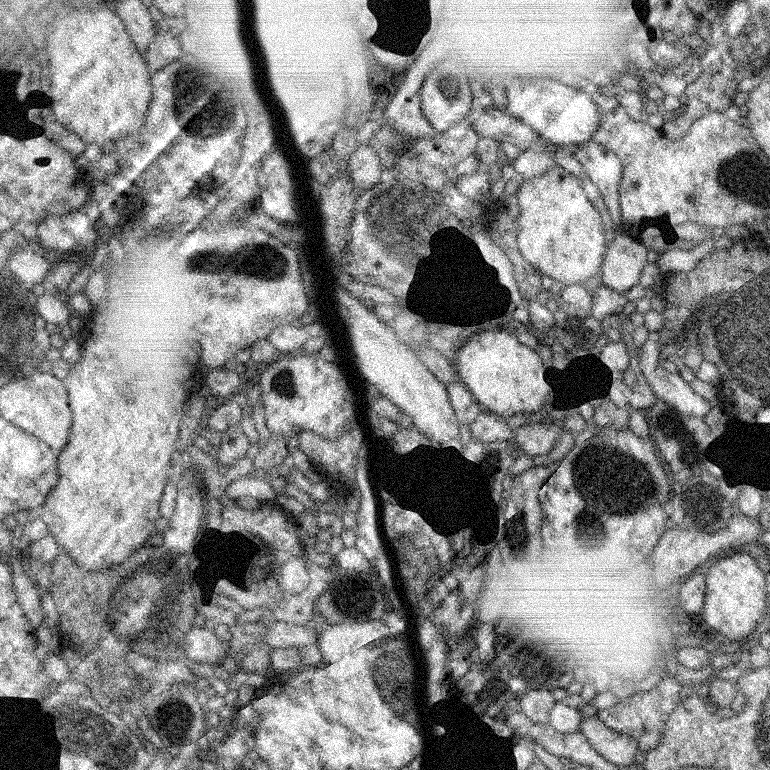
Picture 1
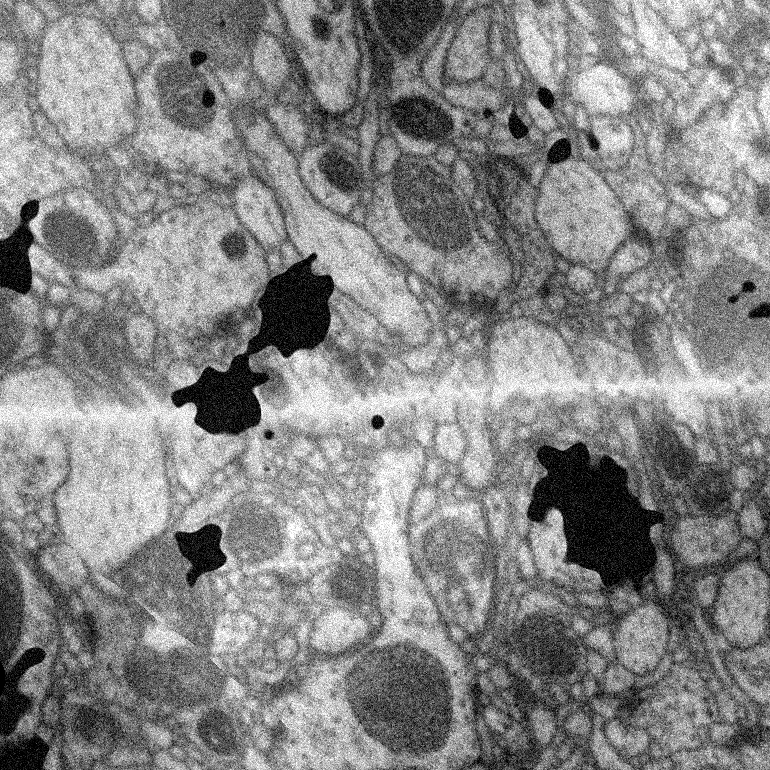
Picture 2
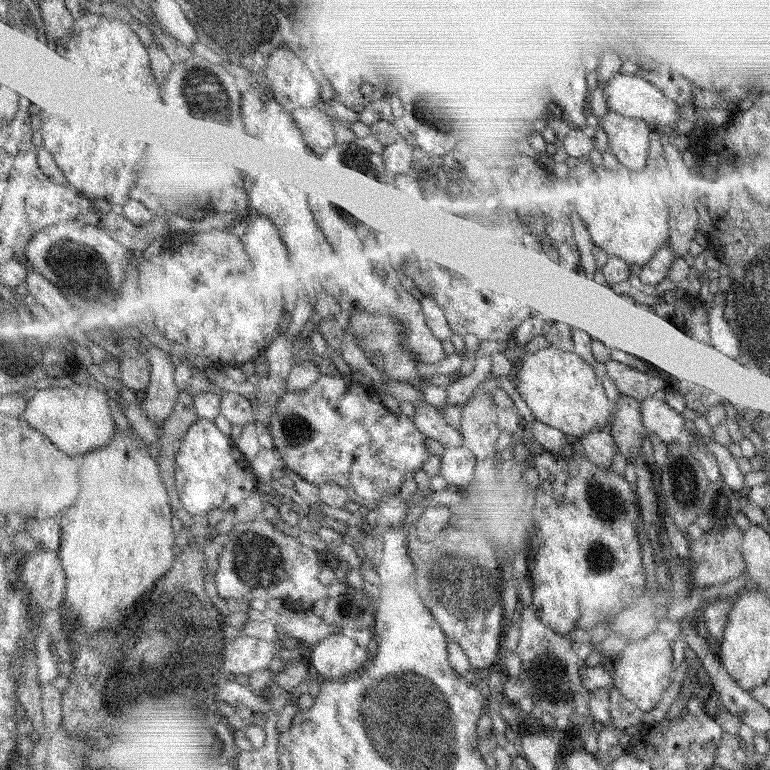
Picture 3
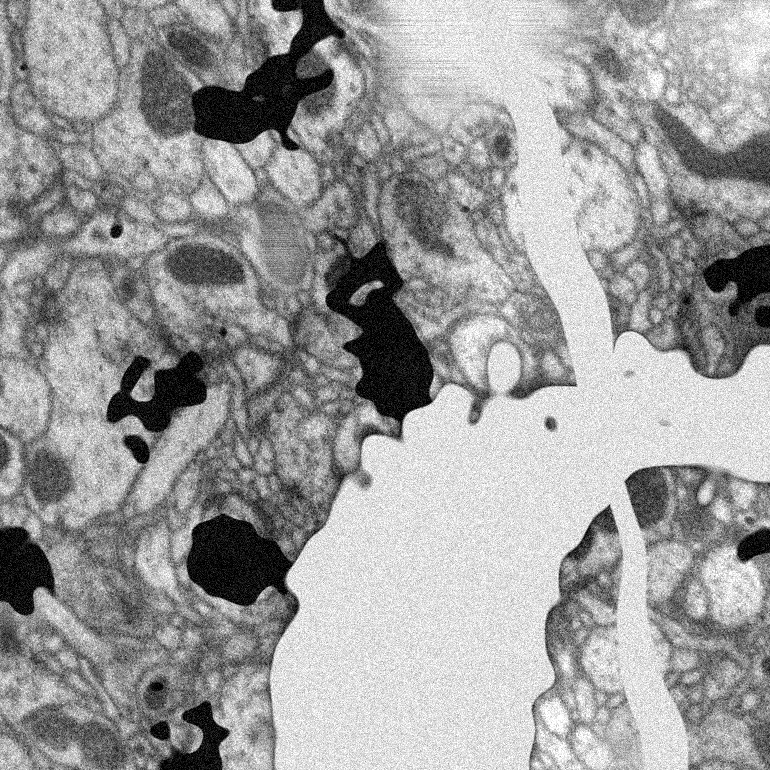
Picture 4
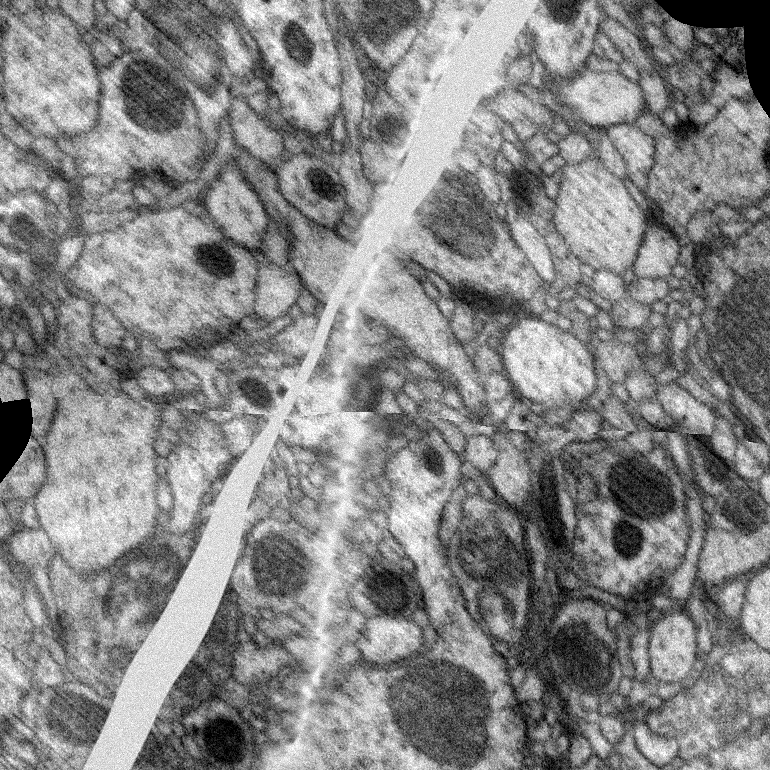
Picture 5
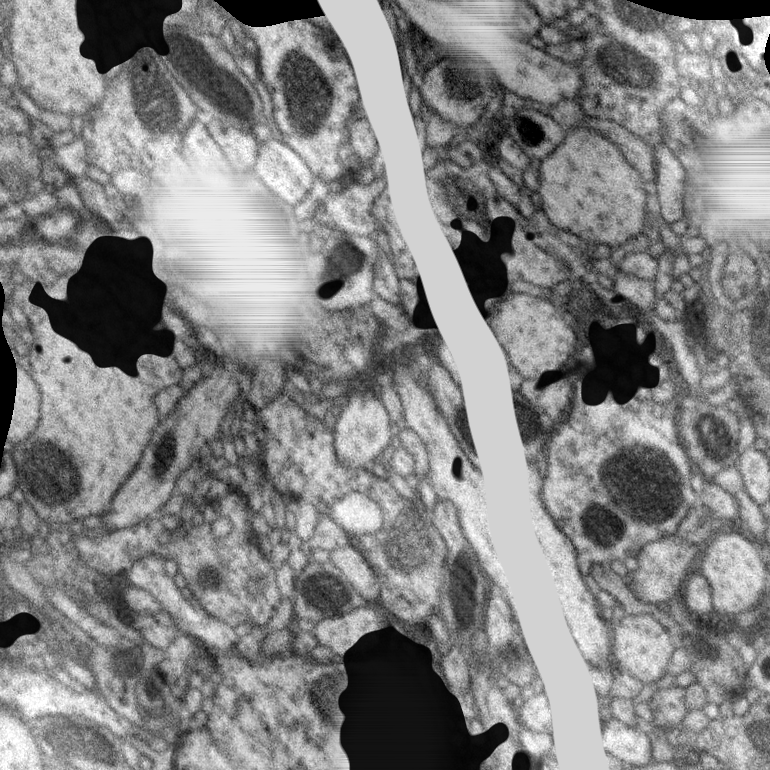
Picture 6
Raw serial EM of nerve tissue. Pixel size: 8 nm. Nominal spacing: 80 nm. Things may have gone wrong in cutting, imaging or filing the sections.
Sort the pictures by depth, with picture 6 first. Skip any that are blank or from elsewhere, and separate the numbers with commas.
6, 4, 1, 5, 2, 3

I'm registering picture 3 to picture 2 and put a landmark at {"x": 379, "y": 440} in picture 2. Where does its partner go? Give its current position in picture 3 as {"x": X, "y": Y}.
{"x": 378, "y": 474}

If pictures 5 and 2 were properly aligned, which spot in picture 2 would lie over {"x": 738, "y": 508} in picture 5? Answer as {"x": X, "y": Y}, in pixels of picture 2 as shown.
{"x": 699, "y": 499}

